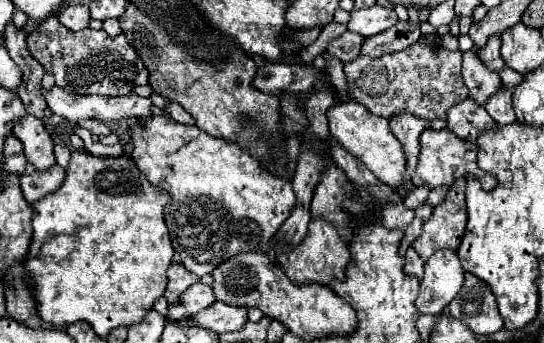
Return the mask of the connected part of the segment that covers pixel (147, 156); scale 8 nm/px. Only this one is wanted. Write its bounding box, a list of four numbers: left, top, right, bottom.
[130,115,296,277]

